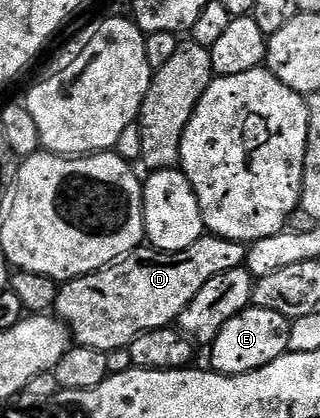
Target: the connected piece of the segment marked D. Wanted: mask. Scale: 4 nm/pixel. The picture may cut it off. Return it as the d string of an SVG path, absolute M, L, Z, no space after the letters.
M208 233L195 241L195 245L182 251L170 253L138 249L100 273L68 280L73 289L67 291L69 297L56 301L55 311L60 322L65 324L72 342L78 347L96 348L101 322L109 323L113 319L111 312L101 312L101 295L107 302L113 303L127 326L137 327L133 329L145 329L150 324L153 327L167 327L171 321L180 320L183 309L187 309L195 293L199 293L199 289L203 289L211 277L219 277L219 273L242 266L246 250L246 244L220 239L218 235Z

